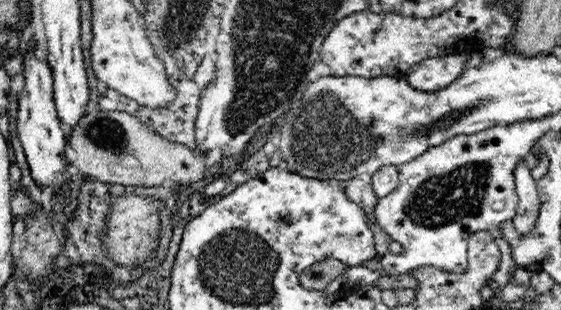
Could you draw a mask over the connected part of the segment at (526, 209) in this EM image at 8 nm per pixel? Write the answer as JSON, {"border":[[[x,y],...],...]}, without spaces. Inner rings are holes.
{"border":[[[528,160],[518,163],[514,172],[515,187],[519,204],[513,217],[514,227],[520,235],[529,234],[536,225],[540,213],[540,200],[537,181],[530,172],[531,164]]]}

